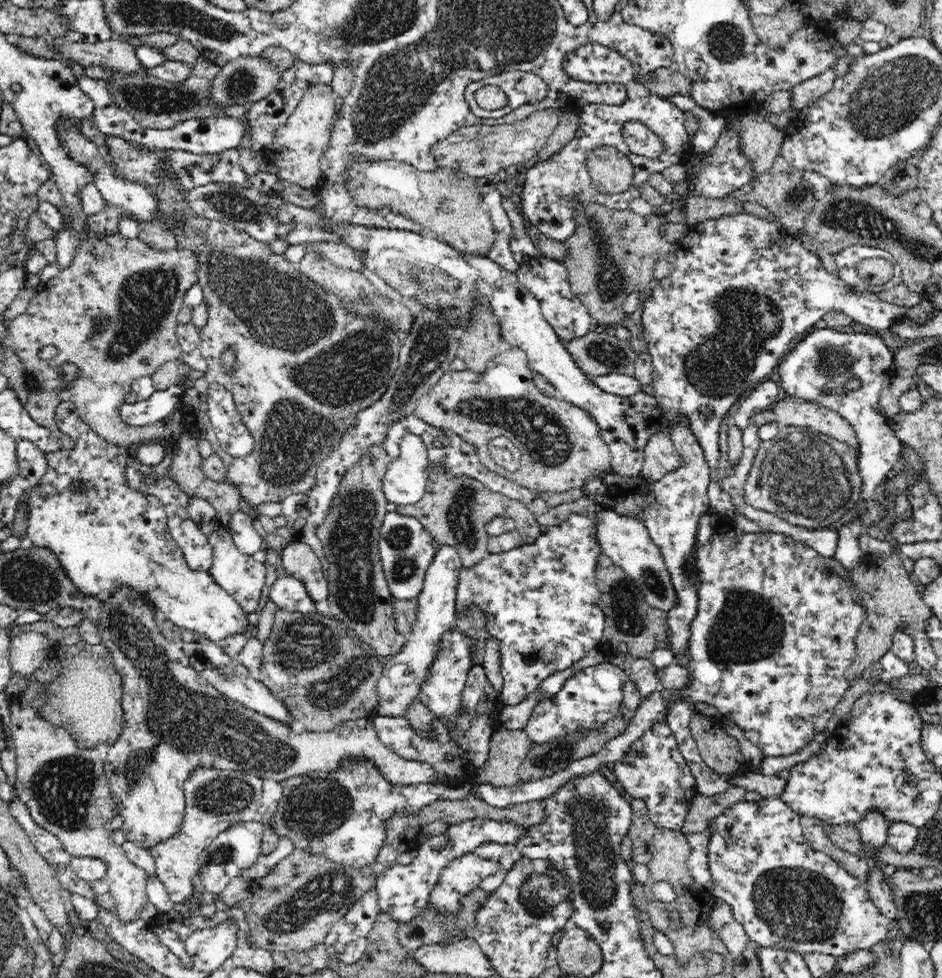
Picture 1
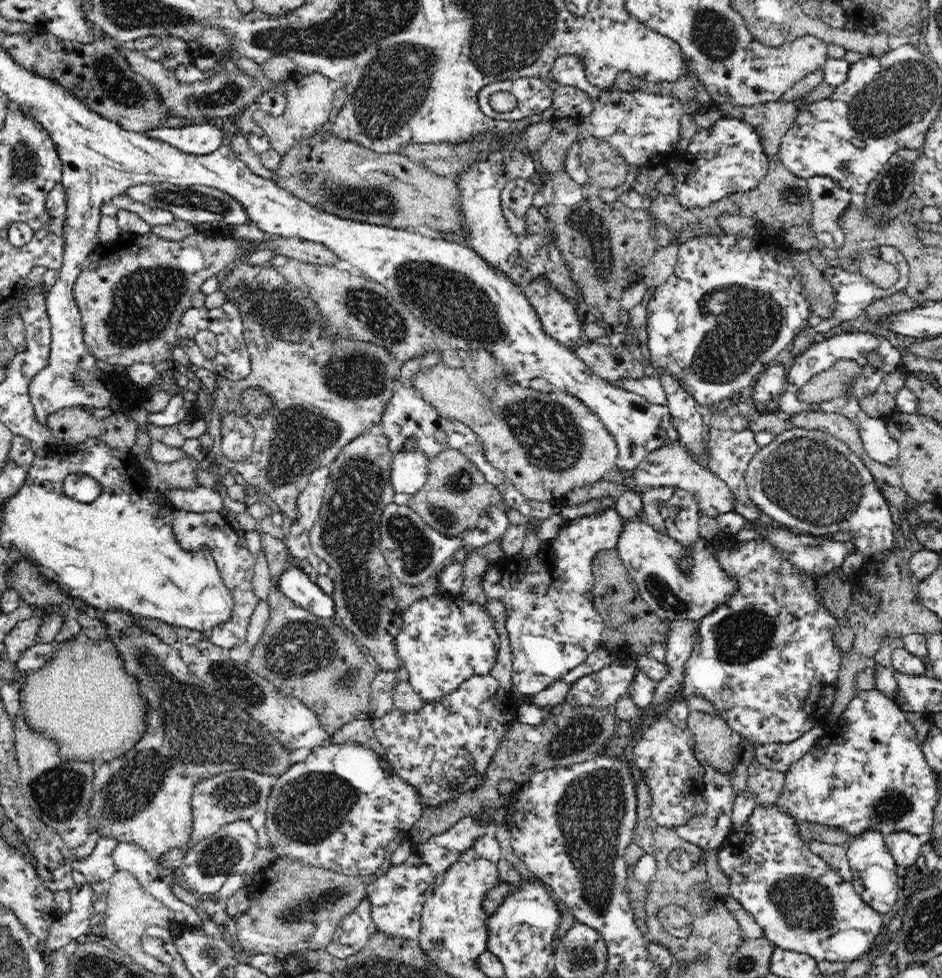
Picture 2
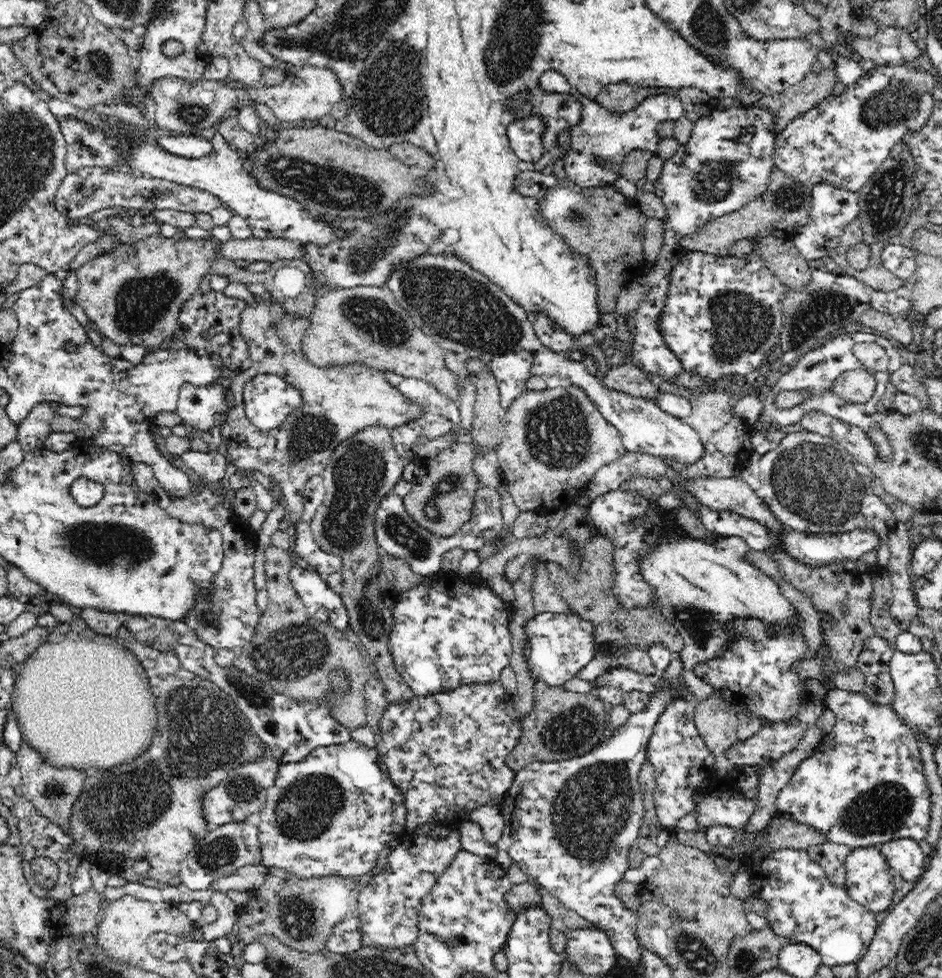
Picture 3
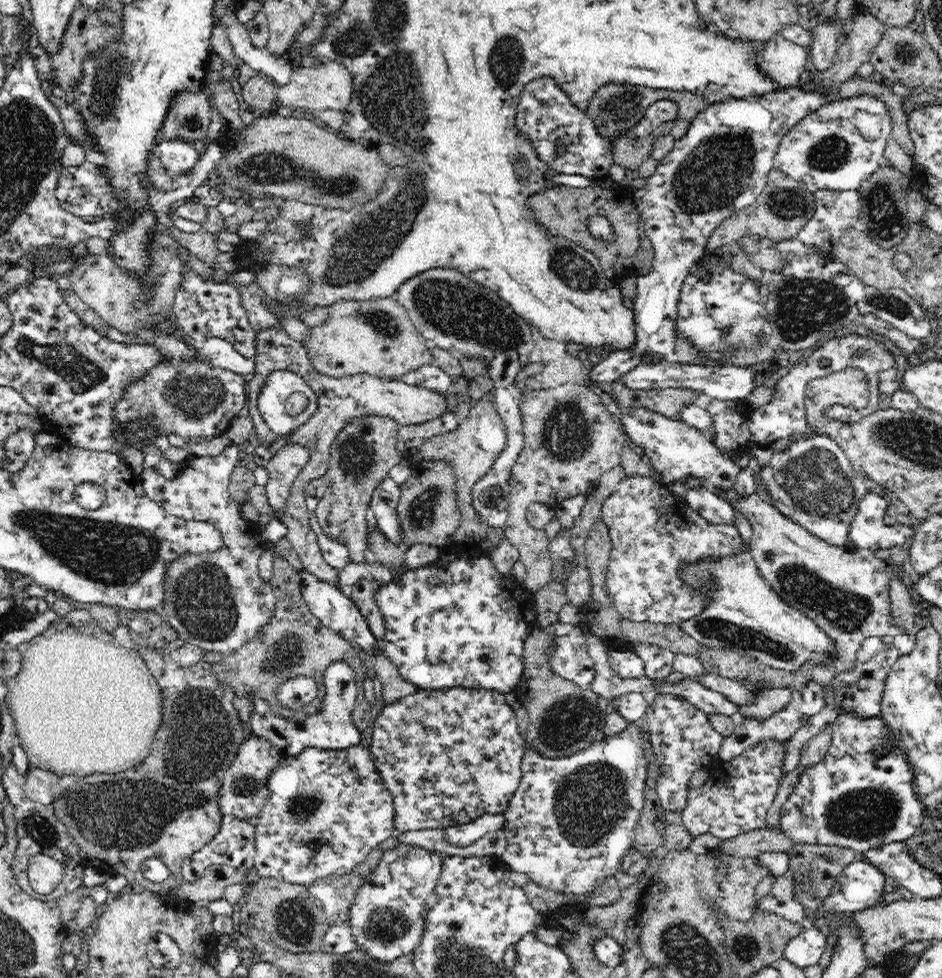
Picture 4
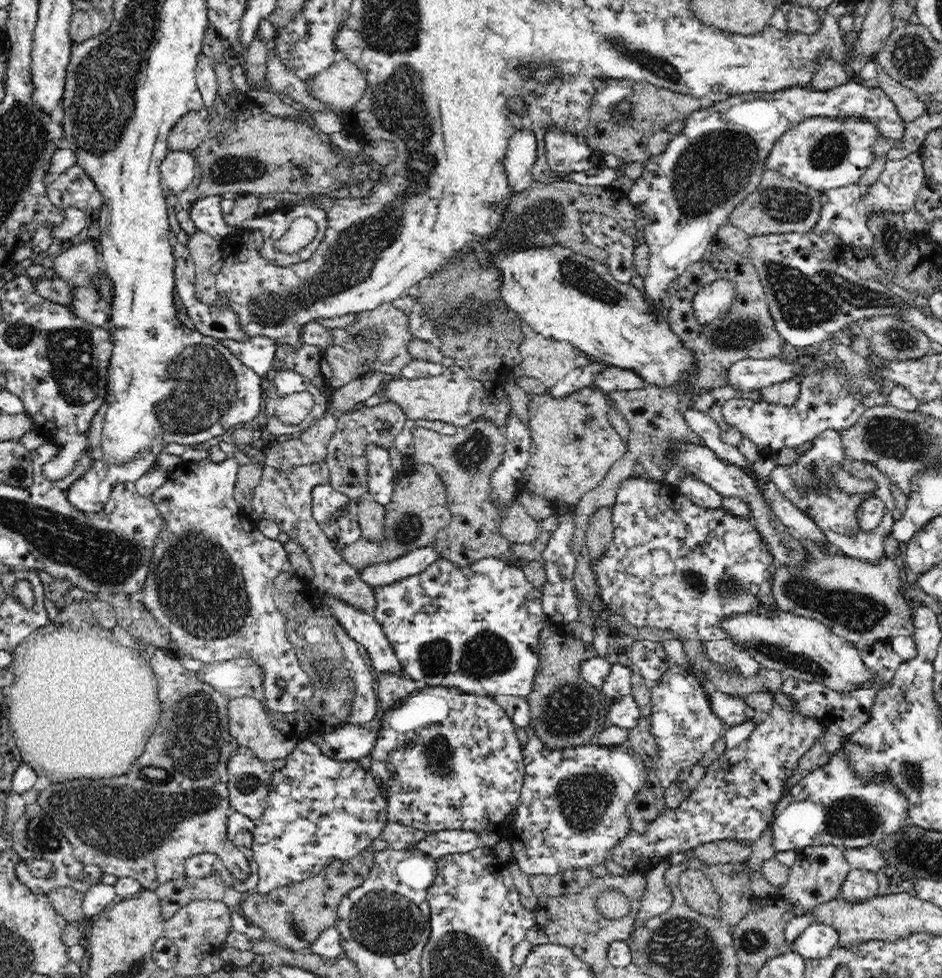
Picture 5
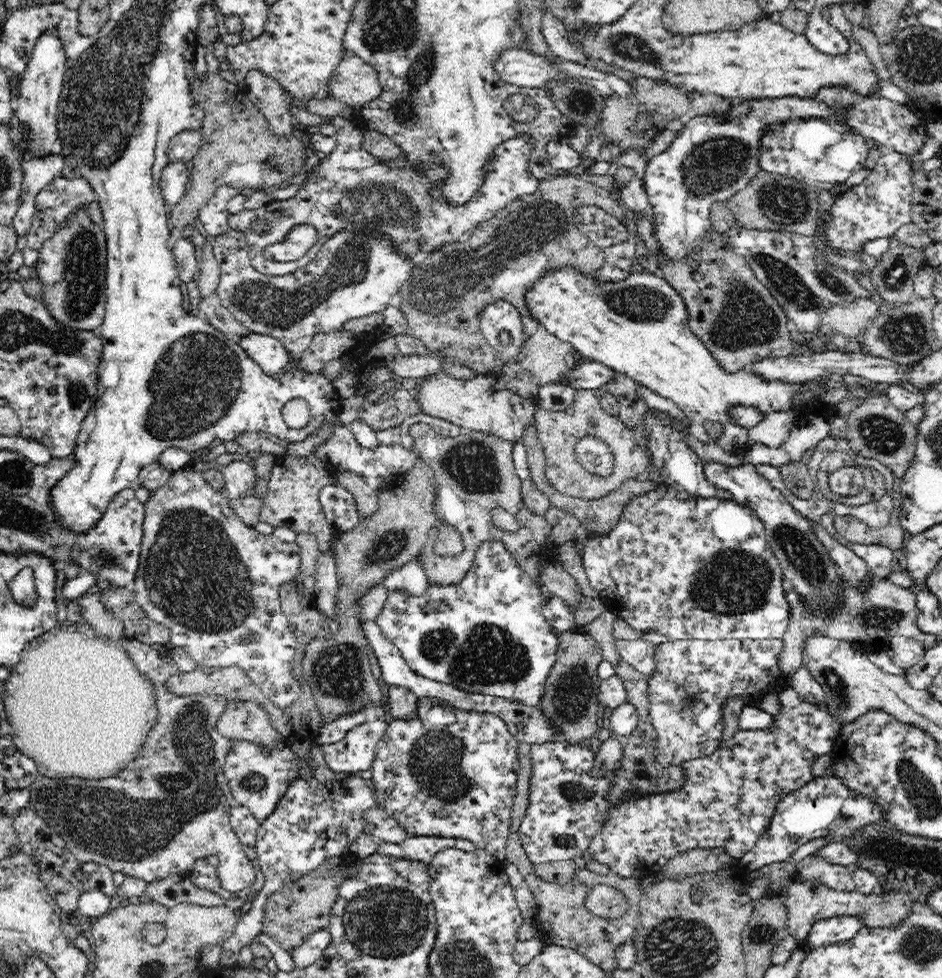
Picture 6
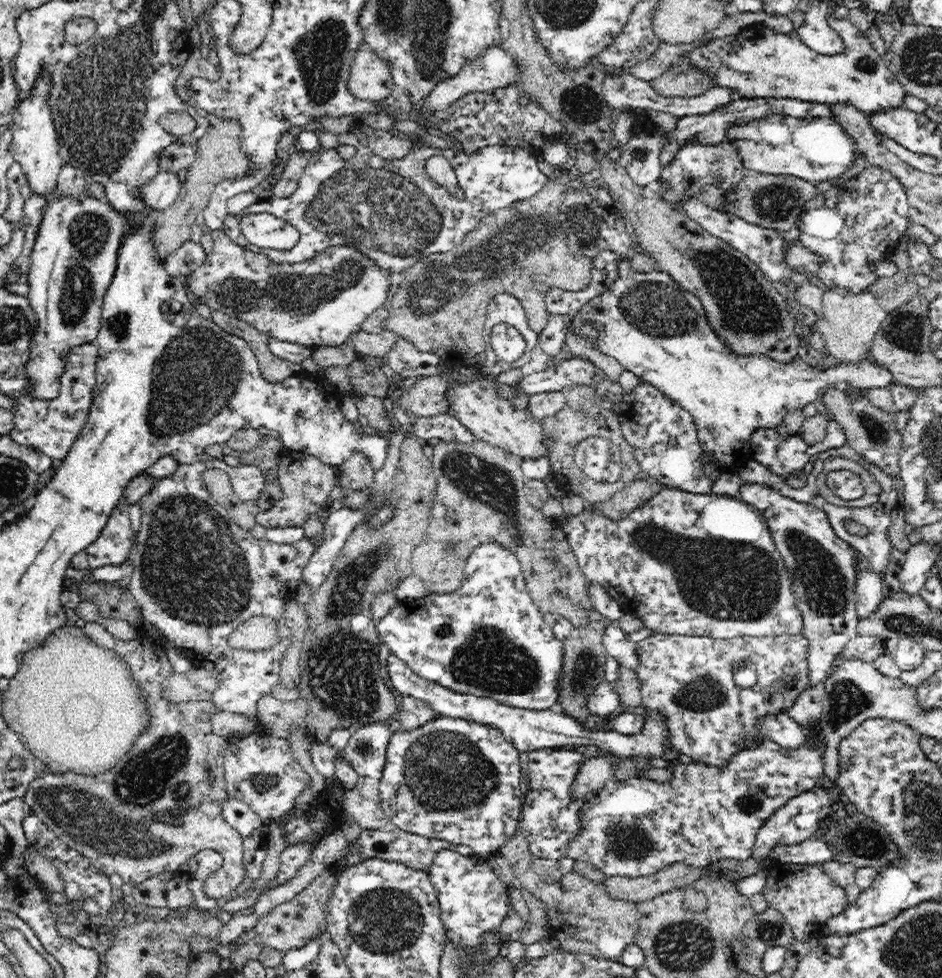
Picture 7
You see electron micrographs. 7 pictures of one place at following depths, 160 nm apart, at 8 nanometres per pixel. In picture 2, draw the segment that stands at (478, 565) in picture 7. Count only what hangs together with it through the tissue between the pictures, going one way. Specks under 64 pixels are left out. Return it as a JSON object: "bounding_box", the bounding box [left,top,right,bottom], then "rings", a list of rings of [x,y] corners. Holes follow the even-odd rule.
{"bounding_box":[392,590,502,700],"rings":[[[441,590],[431,596],[412,600],[400,617],[402,626],[398,628],[398,634],[394,636],[392,644],[401,668],[406,671],[406,679],[423,700],[436,700],[450,694],[470,677],[488,676],[498,662],[502,642],[494,628],[494,618],[482,602],[466,598],[460,593]]]}

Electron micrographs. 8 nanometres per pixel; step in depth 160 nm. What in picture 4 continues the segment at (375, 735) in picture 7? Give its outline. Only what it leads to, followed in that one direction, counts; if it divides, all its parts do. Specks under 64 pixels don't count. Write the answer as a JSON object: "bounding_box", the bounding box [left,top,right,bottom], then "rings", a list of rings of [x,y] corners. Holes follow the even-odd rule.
{"bounding_box":[251,661,364,756],"rings":[[[342,661],[331,664],[325,672],[324,680],[326,696],[323,702],[323,711],[306,717],[304,721],[291,723],[274,715],[266,701],[254,697],[255,711],[252,715],[251,725],[256,734],[264,736],[283,756],[299,754],[304,747],[319,748],[322,750],[346,750],[362,744],[364,740],[363,731],[355,725],[352,713],[355,710],[357,699],[357,682],[355,672]]]}

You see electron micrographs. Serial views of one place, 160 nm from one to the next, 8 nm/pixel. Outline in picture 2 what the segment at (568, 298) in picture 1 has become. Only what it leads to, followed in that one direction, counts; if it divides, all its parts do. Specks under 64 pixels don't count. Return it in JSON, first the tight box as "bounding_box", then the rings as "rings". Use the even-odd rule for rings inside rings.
{"bounding_box":[522,280,581,350],"rings":[[[536,280],[522,291],[534,308],[542,332],[547,338],[572,350],[581,340],[580,318],[573,307],[560,295],[551,292],[542,280]]]}

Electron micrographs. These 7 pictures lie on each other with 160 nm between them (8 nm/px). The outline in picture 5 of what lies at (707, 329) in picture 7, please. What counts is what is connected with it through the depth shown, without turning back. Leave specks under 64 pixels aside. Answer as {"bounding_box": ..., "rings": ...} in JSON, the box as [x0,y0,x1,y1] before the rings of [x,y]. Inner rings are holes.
{"bounding_box":[497,247,765,447],"rings":[[[562,247],[518,249],[497,260],[497,265],[504,274],[502,299],[510,310],[518,313],[522,322],[542,334],[549,340],[568,342],[580,355],[603,365],[618,367],[632,371],[652,387],[668,389],[674,395],[684,397],[690,410],[706,414],[718,426],[718,439],[727,445],[737,447],[743,434],[732,426],[726,425],[721,416],[721,406],[728,399],[748,399],[756,402],[757,406],[765,404],[762,389],[740,390],[729,384],[716,388],[703,388],[695,384],[697,377],[698,355],[694,350],[684,345],[682,337],[670,325],[670,306],[668,302],[654,303],[654,299],[646,295],[646,291],[631,283],[622,283],[608,273],[606,265],[601,265],[574,251]]]}

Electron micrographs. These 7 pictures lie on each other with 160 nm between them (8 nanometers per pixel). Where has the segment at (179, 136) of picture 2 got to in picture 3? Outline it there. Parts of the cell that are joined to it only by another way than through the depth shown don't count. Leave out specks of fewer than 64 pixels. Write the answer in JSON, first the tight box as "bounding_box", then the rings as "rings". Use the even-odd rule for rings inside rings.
{"bounding_box":[156,133,212,159],"rings":[[[162,133],[156,138],[157,145],[168,155],[174,155],[186,159],[199,159],[206,157],[208,150],[212,148],[210,140],[202,136],[198,137],[175,137]]]}

